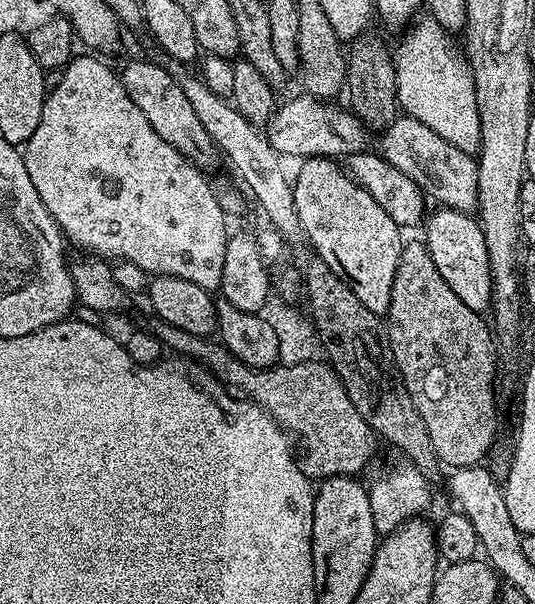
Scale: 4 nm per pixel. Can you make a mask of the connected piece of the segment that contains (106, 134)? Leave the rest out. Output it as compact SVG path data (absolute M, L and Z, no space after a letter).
M86 54L90 56L78 56L75 55L71 59L70 63L65 68L61 69L60 75L62 76L58 80L58 85L51 87L46 93L46 101L44 102L44 110L40 114L40 122L36 126L36 134L32 134L32 138L24 145L24 159L26 162L26 169L28 170L28 178L32 178L32 186L36 186L36 194L40 194L40 202L44 202L44 206L48 210L48 214L52 214L52 218L58 223L58 229L62 232L63 237L67 241L70 240L76 247L82 248L78 250L85 250L87 253L93 254L99 258L111 258L115 261L127 260L128 262L135 263L136 266L140 266L147 274L157 274L160 276L175 276L176 278L184 278L188 282L196 282L196 286L205 288L207 290L218 290L221 286L221 275L224 267L224 254L225 246L228 237L228 229L226 230L226 223L228 223L228 217L223 212L220 202L218 201L218 192L216 188L213 188L208 181L202 177L203 169L197 164L193 164L190 159L184 154L180 154L180 150L176 150L176 146L170 146L168 142L164 142L164 138L160 138L160 134L156 134L156 130L152 130L152 126L148 122L148 118L144 118L144 113L140 110L140 106L136 106L136 102L132 102L132 98L128 98L128 90L124 90L122 85L122 77L117 71L114 72L105 64L102 60L94 54Z

